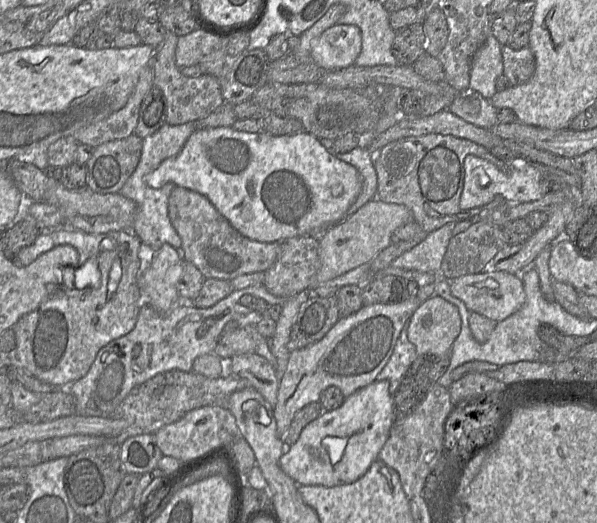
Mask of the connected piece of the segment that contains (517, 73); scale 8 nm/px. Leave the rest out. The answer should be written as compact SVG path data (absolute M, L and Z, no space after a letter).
M501 45L503 76L508 80L504 89L527 82L535 72L535 57L529 47L513 49Z

